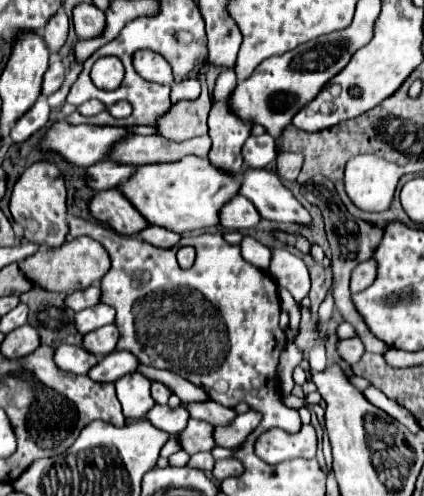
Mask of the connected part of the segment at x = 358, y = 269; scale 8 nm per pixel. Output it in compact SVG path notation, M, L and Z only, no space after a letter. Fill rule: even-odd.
M375 260L361 262L351 272L351 292L361 292L367 286L371 286L373 280L375 280L375 276L377 276L377 264L375 264Z

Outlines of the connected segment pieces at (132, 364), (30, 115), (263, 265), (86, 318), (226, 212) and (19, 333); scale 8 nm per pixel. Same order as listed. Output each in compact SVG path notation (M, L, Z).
M111 352L107 356L103 356L89 372L87 376L93 382L115 382L117 378L135 372L135 368L139 366L139 360L131 354L131 352Z
M41 96L41 100L37 100L35 106L31 106L31 110L23 114L23 118L19 118L19 122L15 122L15 130L11 130L11 140L13 142L27 140L31 134L41 130L47 124L47 120L49 120L49 104L47 98Z
M245 236L243 242L241 242L241 254L247 262L251 262L253 266L259 266L259 270L267 270L269 268L269 262L271 262L271 250L257 242L255 238L251 236Z
M97 304L91 308L85 308L75 314L75 328L81 334L87 334L91 330L97 330L105 324L111 324L115 320L115 310L105 304Z
M235 194L235 198L231 198L229 202L223 204L221 212L219 212L219 224L225 228L253 228L259 222L259 212L257 208L241 194Z
M19 326L15 332L7 334L1 344L1 354L5 358L23 358L39 346L39 334L33 326Z

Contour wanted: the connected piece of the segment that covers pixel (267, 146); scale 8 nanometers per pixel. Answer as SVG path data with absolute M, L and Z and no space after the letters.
M249 138L243 144L243 160L245 166L251 168L265 168L277 158L273 138Z

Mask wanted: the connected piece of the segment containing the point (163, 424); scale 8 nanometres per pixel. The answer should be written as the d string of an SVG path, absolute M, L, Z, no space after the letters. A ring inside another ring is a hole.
M155 404L155 406L151 408L151 412L145 414L145 418L151 420L153 426L157 426L159 430L163 430L163 432L167 432L167 434L179 434L179 432L185 428L185 424L187 424L189 414L187 414L187 410L181 408L181 406L173 410L173 408L169 408L169 406L159 406L159 404Z

